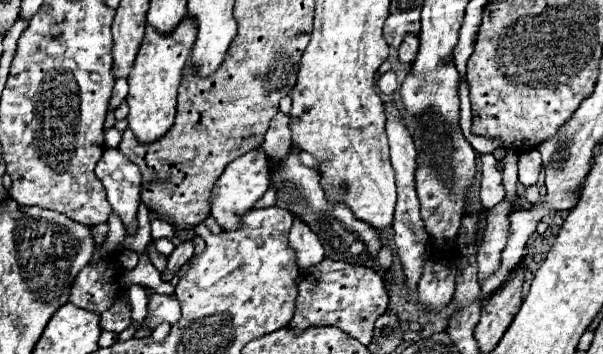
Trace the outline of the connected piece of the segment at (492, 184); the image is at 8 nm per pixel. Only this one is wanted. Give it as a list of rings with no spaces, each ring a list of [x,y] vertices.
[[[482,154],[482,188],[480,188],[480,202],[486,210],[494,208],[498,202],[504,200],[506,192],[502,186],[502,172],[496,170],[496,158],[492,154]]]

